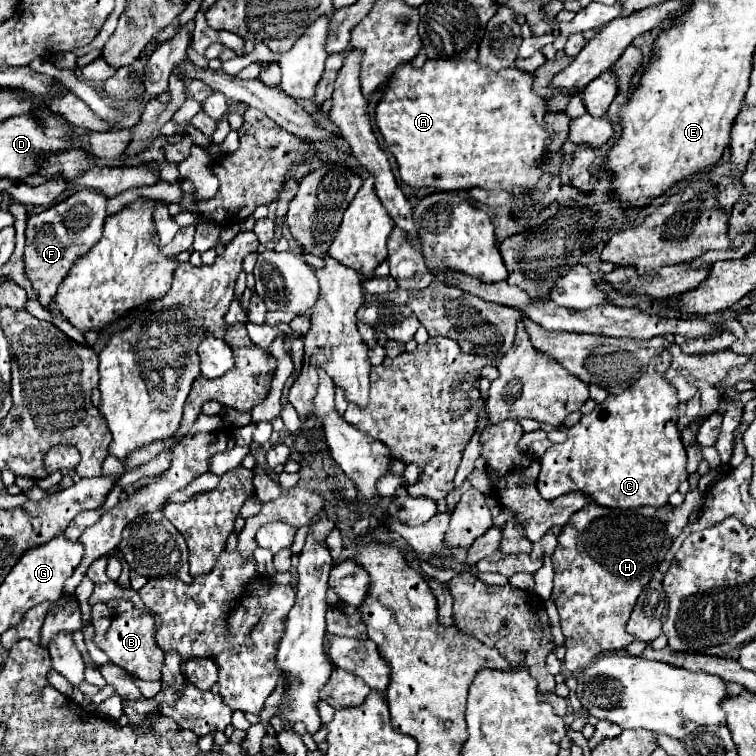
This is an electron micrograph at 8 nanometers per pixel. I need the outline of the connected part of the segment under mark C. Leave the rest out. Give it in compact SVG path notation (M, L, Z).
M670 352L656 356L646 374L636 382L636 388L630 388L622 394L608 396L600 402L590 414L568 428L568 440L564 444L554 444L540 458L542 470L538 476L538 492L544 500L554 500L568 492L582 492L592 502L608 508L640 508L640 506L664 506L668 496L674 494L680 482L688 480L686 470L686 448L678 432L678 396L674 386L664 378L664 372L670 368Z

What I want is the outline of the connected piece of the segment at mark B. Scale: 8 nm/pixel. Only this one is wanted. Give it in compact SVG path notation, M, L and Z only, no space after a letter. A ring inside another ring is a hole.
M136 608L130 612L118 614L112 620L108 632L104 636L94 636L94 642L102 652L106 652L106 656L110 658L112 664L124 668L132 676L146 680L146 682L154 682L154 680L162 678L160 670L162 670L162 662L164 662L164 652L160 650L160 646L156 646L156 640L154 640L152 614L146 614L146 612L136 610Z

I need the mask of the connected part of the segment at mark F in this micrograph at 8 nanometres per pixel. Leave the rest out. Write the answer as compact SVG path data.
M78 190L70 198L58 202L56 206L28 218L28 222L26 222L24 270L26 270L28 280L32 282L34 292L38 294L38 302L42 304L42 308L50 308L50 304L54 302L54 294L60 286L60 280L64 280L68 276L68 270L72 268L76 258L80 258L80 254L86 254L86 250L90 250L102 238L104 220L106 220L106 196L96 192L96 190Z

